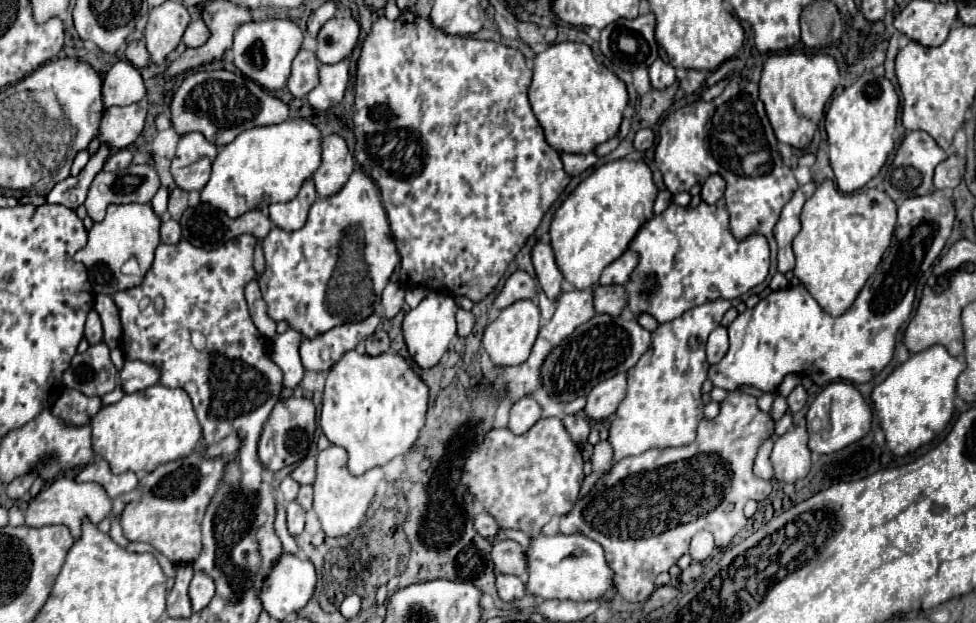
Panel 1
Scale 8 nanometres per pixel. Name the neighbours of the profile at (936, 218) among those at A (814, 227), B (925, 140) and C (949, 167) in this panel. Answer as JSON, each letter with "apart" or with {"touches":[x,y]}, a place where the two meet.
{"A":{"touches":[866,280]},"B":{"touches":[915,196]},"C":{"touches":[939,189]}}

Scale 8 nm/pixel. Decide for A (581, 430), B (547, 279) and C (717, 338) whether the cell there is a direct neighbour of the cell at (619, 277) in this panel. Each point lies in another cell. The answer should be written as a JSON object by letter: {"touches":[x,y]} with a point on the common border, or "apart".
{"A":"apart","B":"apart","C":"apart"}

